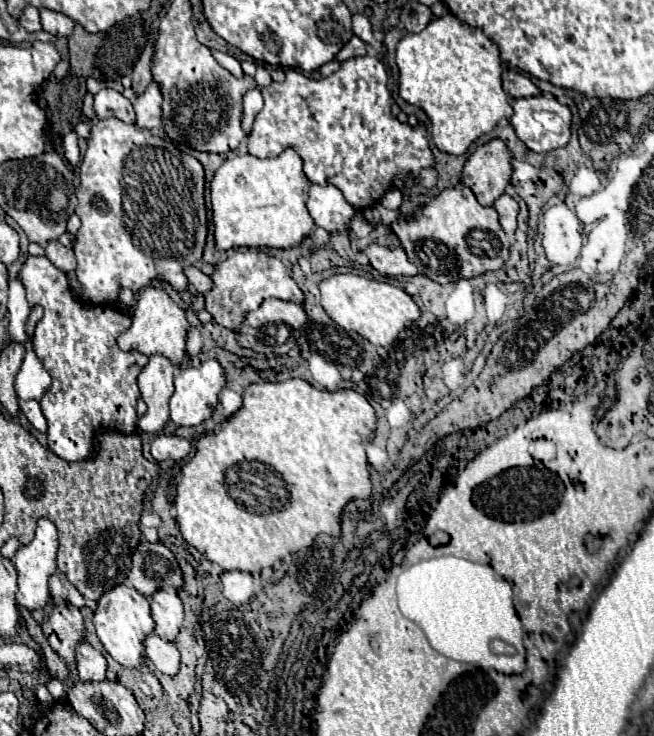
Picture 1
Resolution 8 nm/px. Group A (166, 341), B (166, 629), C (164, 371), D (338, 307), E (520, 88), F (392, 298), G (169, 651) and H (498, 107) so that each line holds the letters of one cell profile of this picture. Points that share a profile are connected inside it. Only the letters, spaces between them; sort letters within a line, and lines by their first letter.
A
B
C
D F
E
G
H

